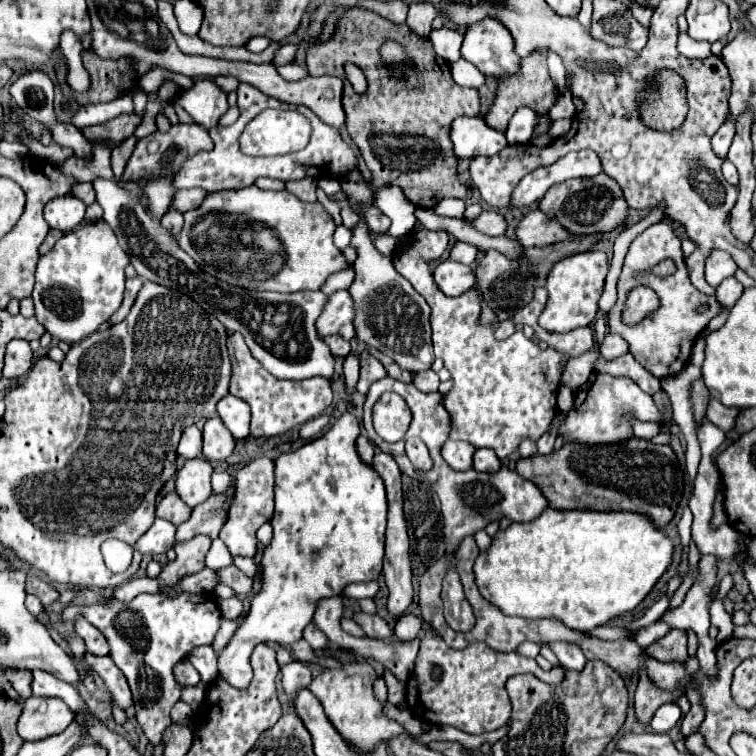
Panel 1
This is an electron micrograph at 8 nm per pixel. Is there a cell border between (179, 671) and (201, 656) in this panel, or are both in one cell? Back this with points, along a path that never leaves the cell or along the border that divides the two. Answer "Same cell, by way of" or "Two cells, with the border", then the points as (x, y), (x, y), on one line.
Two cells, with the border (186, 659), (189, 660), (189, 662), (191, 662), (191, 664), (197, 669), (197, 672), (199, 672), (200, 674), (201, 681)

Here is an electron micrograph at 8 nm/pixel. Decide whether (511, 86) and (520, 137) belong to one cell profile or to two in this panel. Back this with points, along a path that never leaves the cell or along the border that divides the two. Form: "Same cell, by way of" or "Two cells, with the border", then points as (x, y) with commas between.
Two cells, with the border (505, 133), (510, 119), (520, 107), (528, 106), (536, 111), (536, 113)

